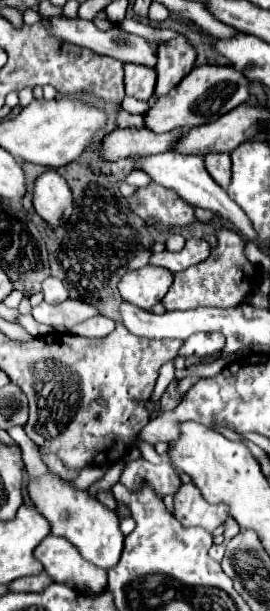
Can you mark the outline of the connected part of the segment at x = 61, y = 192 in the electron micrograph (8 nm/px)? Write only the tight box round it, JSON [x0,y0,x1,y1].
[32,169,72,225]

